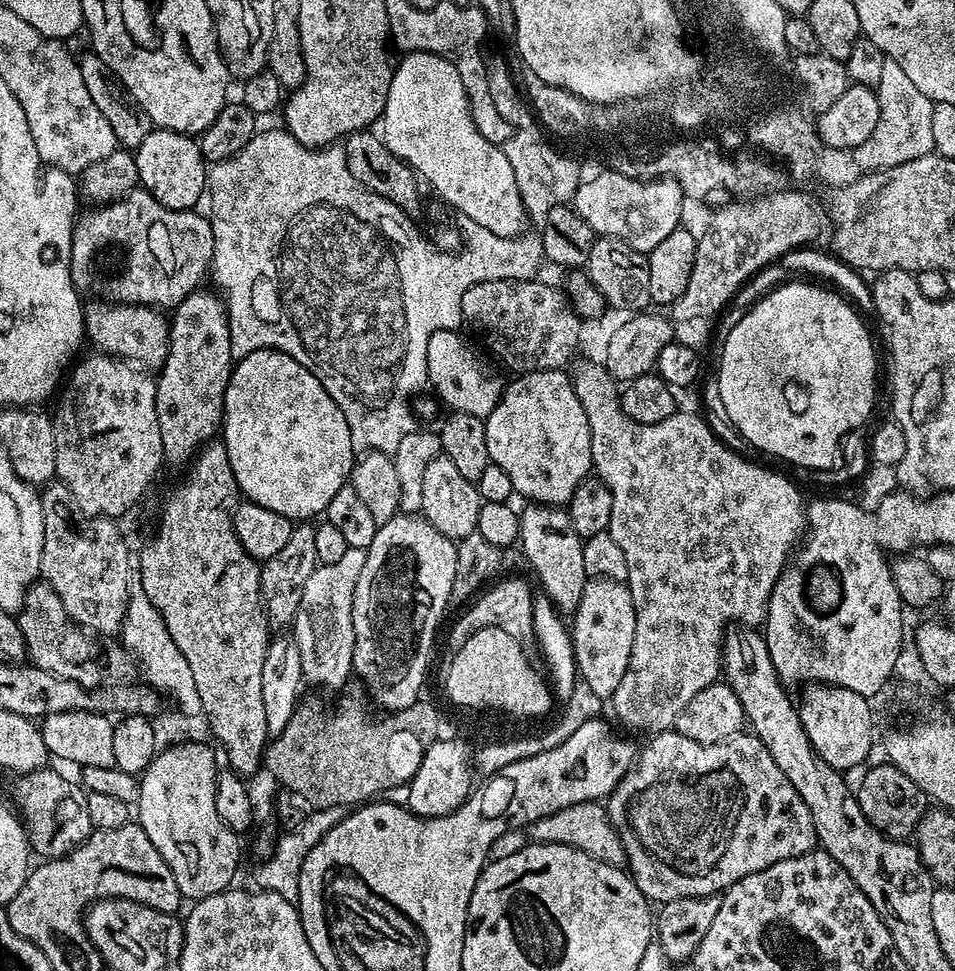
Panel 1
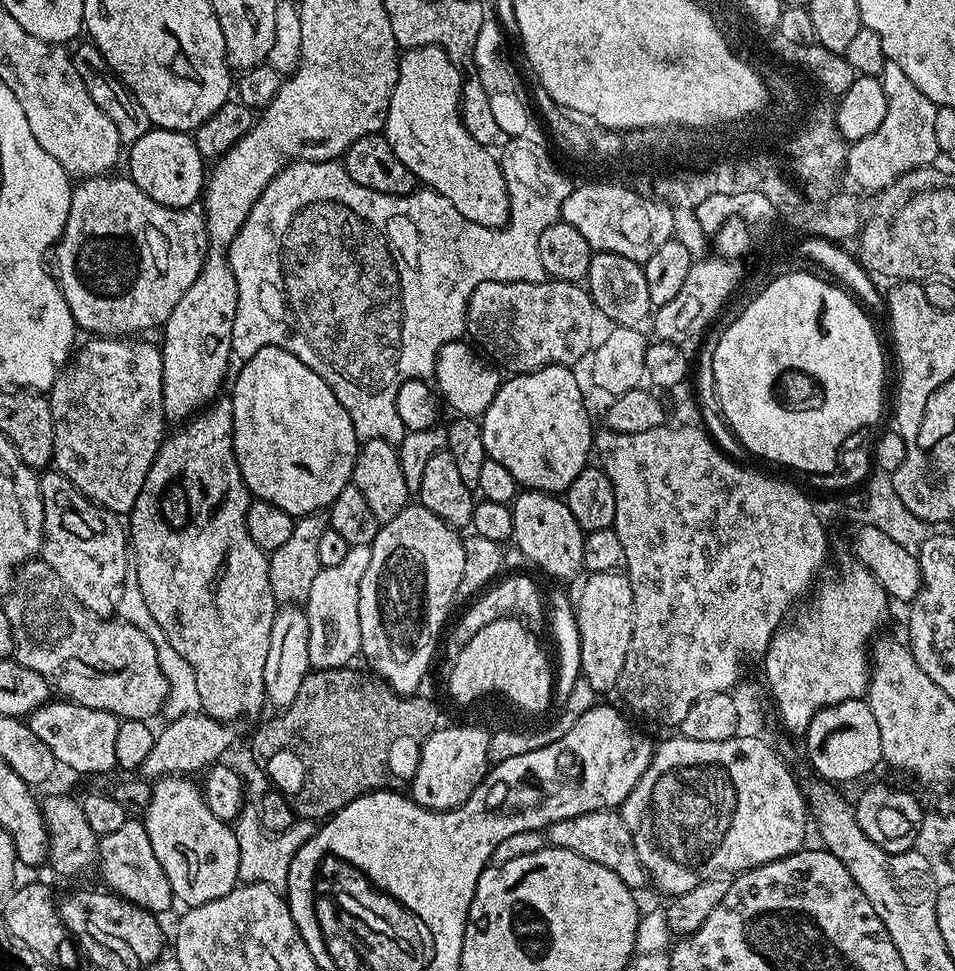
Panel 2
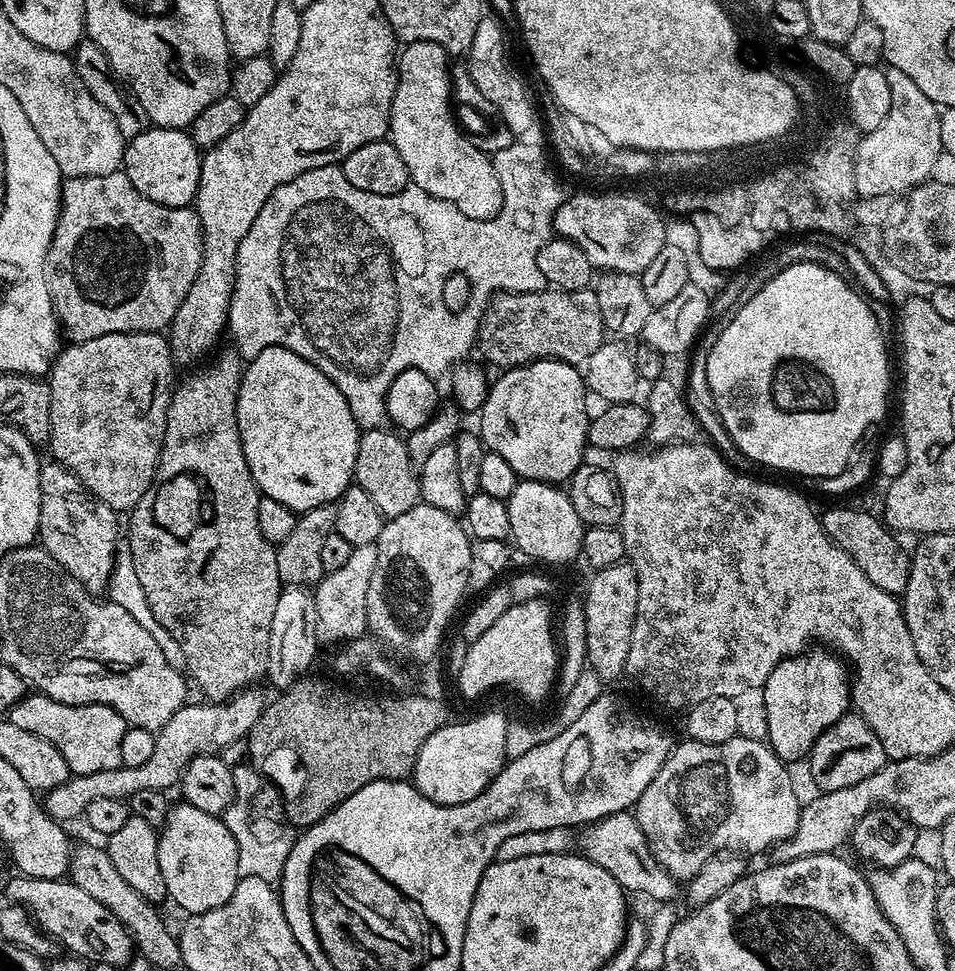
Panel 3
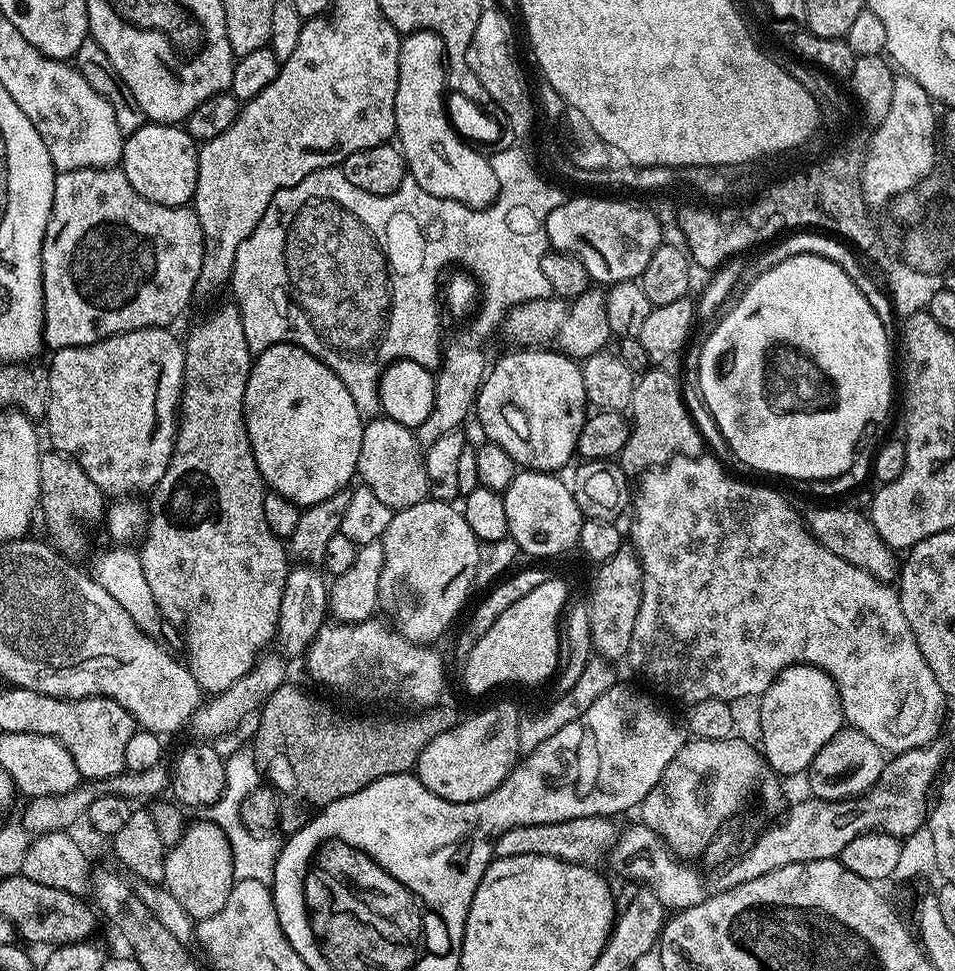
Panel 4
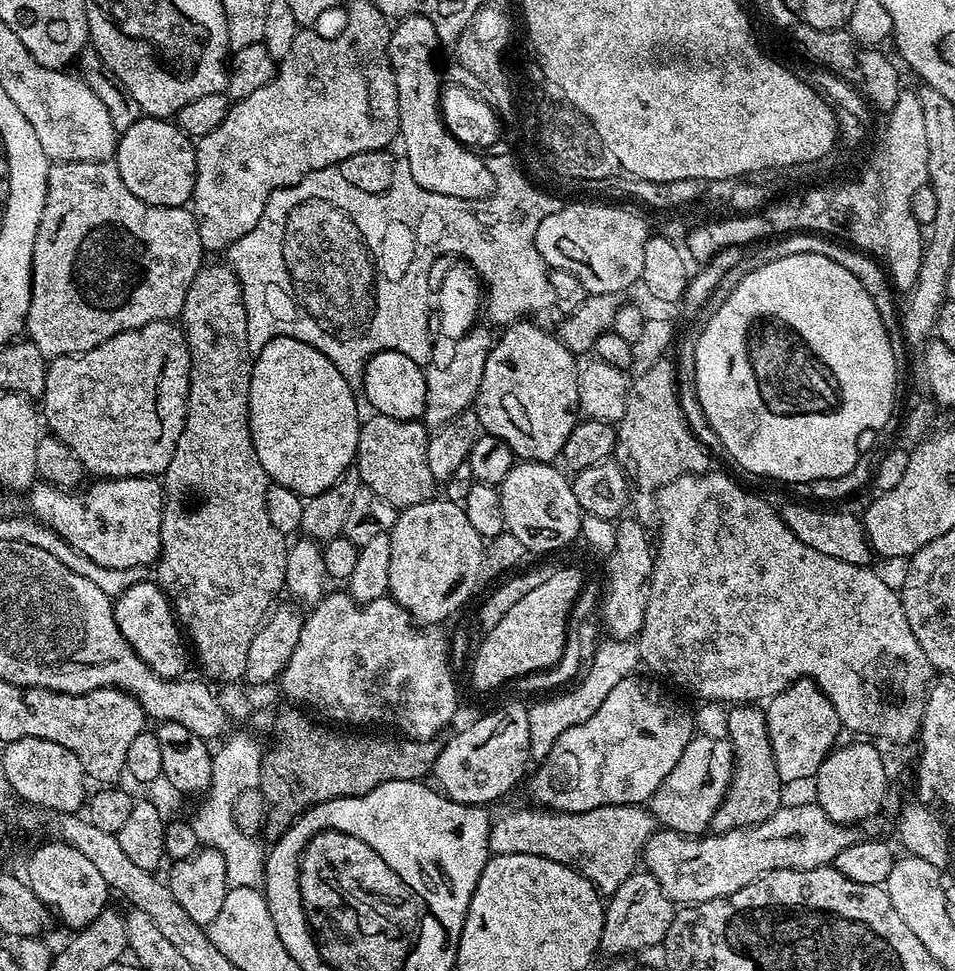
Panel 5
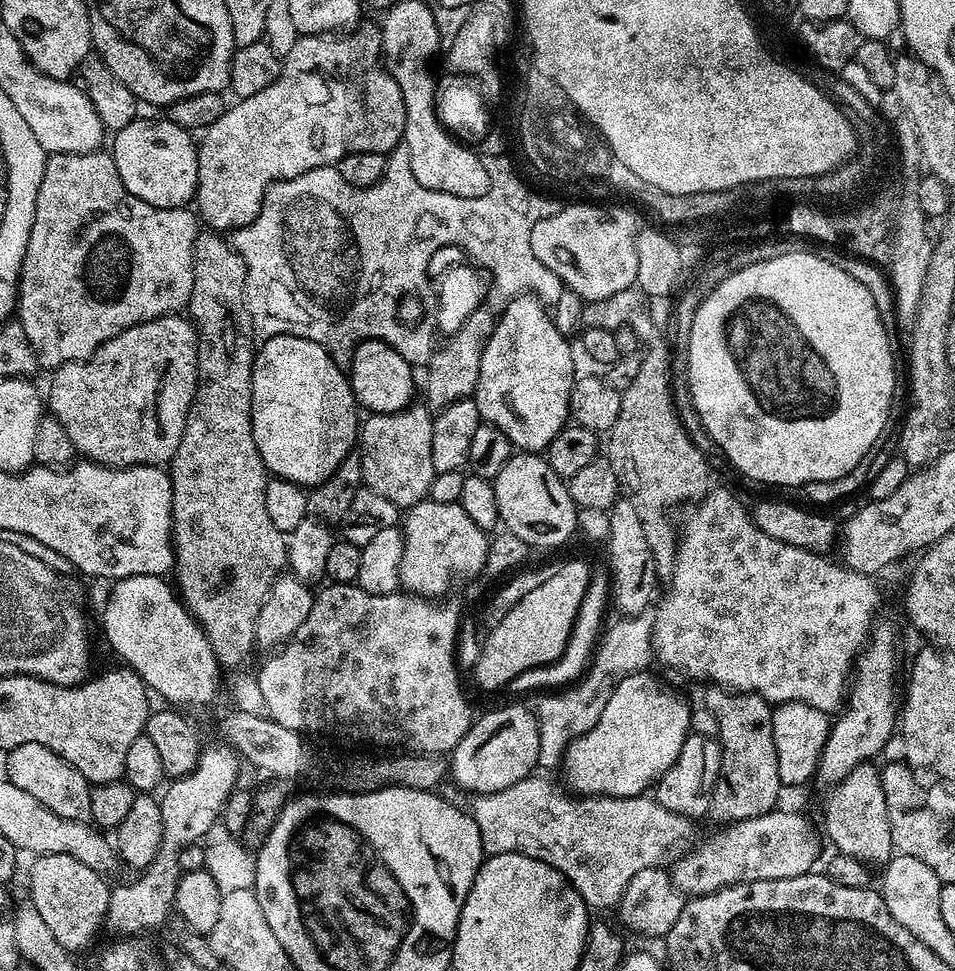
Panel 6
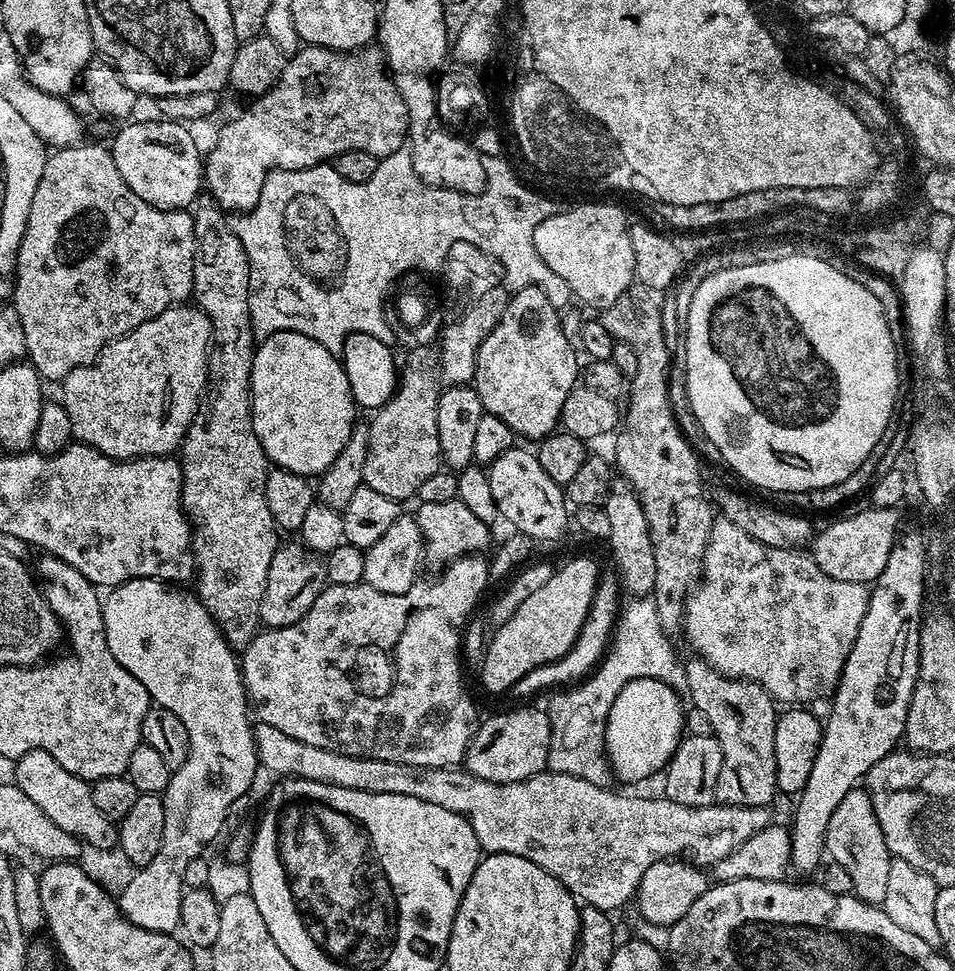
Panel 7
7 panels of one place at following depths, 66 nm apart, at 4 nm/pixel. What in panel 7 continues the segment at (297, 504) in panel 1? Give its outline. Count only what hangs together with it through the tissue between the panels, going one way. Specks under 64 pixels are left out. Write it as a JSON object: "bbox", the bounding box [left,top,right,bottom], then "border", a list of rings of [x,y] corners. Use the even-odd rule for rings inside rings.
{"bbox":[252,332,358,478],"border":[[[275,332],[259,341],[252,357],[252,425],[269,461],[277,468],[309,478],[319,477],[338,458],[358,423],[358,407],[337,353],[297,332]]]}

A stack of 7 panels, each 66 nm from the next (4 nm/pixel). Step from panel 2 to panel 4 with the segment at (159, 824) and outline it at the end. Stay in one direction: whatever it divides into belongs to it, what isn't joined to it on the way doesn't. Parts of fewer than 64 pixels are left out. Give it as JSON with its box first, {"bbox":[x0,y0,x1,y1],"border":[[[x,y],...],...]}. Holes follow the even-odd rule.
{"bbox":[163,820,236,922],"border":[[[211,820],[191,823],[177,845],[165,853],[163,876],[163,885],[185,907],[193,920],[199,922],[218,914],[236,881],[233,852],[225,832]]]}

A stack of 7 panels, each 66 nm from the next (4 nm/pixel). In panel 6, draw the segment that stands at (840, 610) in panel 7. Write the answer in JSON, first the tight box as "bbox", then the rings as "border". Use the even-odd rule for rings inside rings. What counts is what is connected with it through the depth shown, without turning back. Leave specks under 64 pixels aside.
{"bbox":[652,487,880,714],"border":[[[713,487],[708,495],[699,501],[697,512],[689,514],[682,520],[682,527],[678,532],[676,546],[676,561],[672,575],[667,577],[668,589],[663,589],[659,597],[660,609],[652,616],[652,655],[657,661],[661,660],[668,668],[689,676],[692,680],[708,680],[709,685],[717,688],[727,688],[730,692],[753,692],[775,706],[785,704],[791,700],[801,700],[829,714],[836,714],[843,709],[846,703],[846,689],[850,684],[850,673],[868,642],[868,637],[877,619],[876,607],[880,604],[880,592],[871,575],[866,572],[855,572],[845,568],[843,563],[827,560],[824,554],[807,552],[801,548],[790,546],[786,542],[778,542],[770,538],[757,526],[752,519],[749,509],[728,488]]]}

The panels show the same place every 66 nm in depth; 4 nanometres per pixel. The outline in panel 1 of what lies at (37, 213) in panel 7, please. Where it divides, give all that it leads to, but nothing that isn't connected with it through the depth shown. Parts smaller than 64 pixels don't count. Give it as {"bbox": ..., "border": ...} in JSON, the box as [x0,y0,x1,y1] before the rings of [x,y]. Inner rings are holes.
{"bbox":[72,186,214,310],"border":[[[139,186],[119,200],[88,211],[92,212],[85,216],[83,213],[72,230],[72,283],[77,289],[101,288],[122,302],[131,297],[138,304],[172,310],[201,287],[203,276],[209,275],[214,254],[214,230],[207,215],[199,216],[196,210],[170,210]]]}

